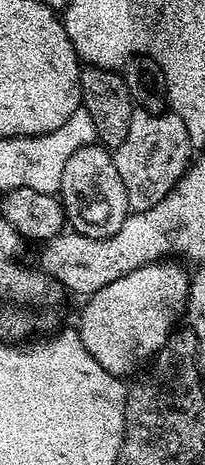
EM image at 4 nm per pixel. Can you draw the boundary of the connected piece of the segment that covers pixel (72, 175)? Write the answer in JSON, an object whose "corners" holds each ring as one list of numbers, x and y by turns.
{"corners":[[100,144,81,145,76,150,65,163,57,193,63,202,63,214,70,231,98,240,112,236,129,214,125,186,121,183,121,174,117,174,114,155]]}

